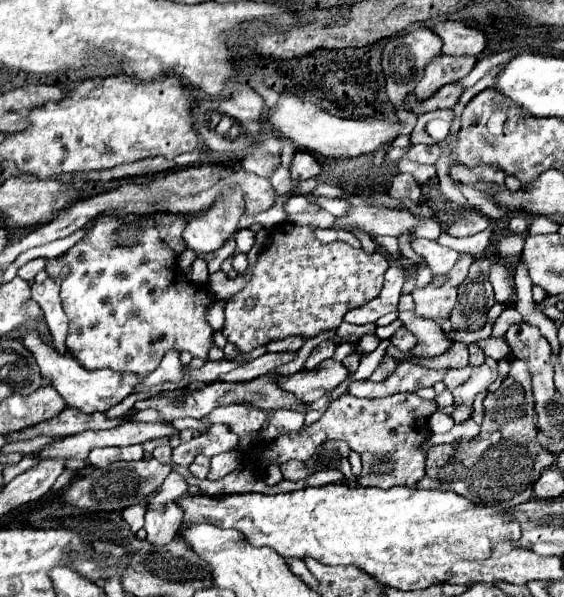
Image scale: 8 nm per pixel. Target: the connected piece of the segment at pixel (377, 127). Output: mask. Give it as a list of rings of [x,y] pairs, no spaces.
[[[290,93],[280,95],[278,107],[268,111],[268,119],[274,127],[280,129],[280,133],[284,137],[292,139],[296,145],[306,147],[318,155],[336,157],[336,159],[372,153],[378,147],[392,143],[398,137],[398,131],[402,127],[400,123],[390,123],[390,121],[382,121],[382,119],[366,119],[366,121],[340,119],[340,117],[334,117],[334,115],[318,109],[314,103],[300,101],[298,97],[294,97]]]

